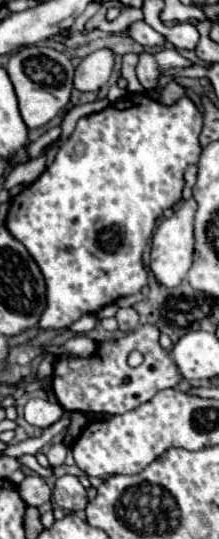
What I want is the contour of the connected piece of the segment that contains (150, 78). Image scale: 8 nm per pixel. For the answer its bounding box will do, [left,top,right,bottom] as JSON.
[135,53,159,89]

